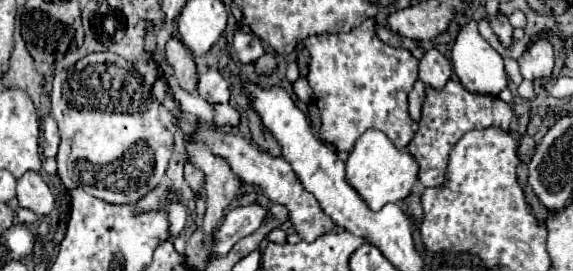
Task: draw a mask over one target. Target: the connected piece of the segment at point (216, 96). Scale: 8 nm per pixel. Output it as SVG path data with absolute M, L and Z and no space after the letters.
M208 68L204 70L202 74L198 74L198 86L196 86L196 92L212 102L212 104L222 104L222 102L228 102L228 82L226 78L216 70L216 68Z

